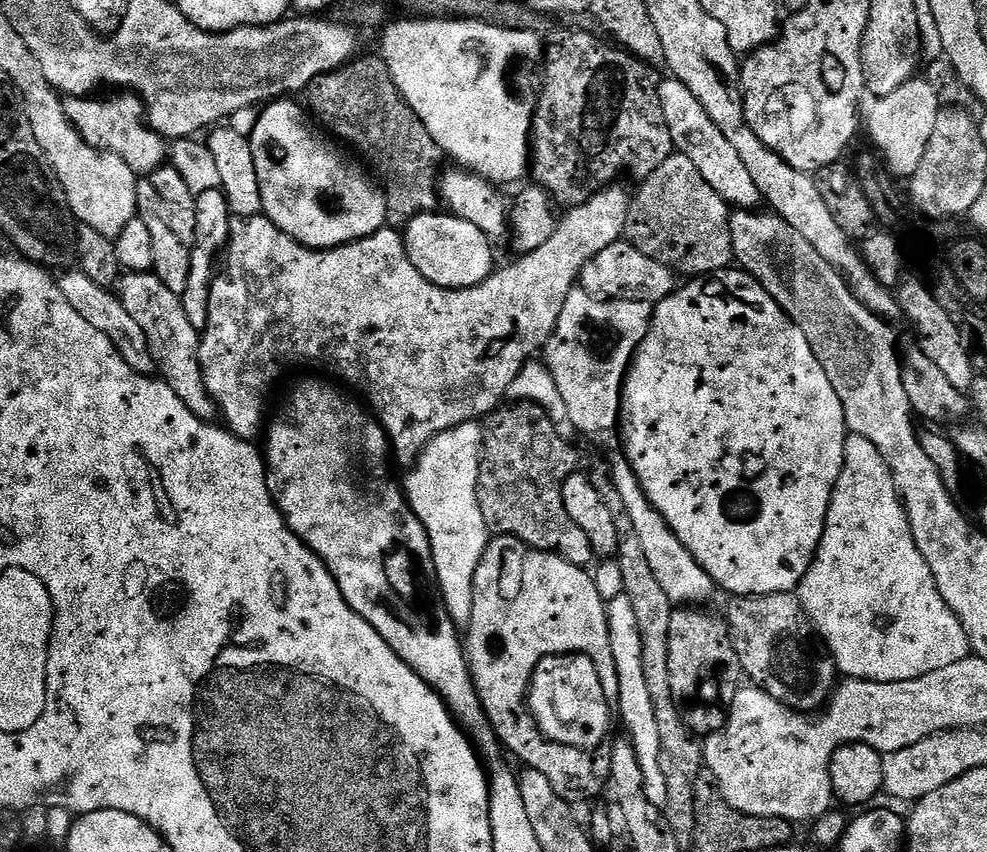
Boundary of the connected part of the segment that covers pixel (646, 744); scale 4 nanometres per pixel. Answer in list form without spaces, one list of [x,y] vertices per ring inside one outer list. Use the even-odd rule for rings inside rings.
[[[626,595],[614,598],[606,604],[608,609],[608,629],[610,630],[610,650],[614,654],[614,666],[618,670],[618,716],[628,723],[630,741],[637,752],[638,763],[642,768],[646,796],[654,806],[663,809],[667,802],[666,779],[662,774],[658,720],[655,717],[654,703],[646,686],[642,662],[642,634],[639,632],[634,605]]]

